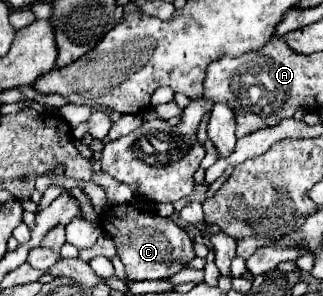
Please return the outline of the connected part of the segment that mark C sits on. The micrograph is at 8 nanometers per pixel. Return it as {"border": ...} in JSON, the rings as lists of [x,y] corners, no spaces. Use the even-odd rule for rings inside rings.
{"border":[[[118,204],[110,206],[104,212],[104,216],[100,216],[100,222],[104,232],[112,238],[116,252],[126,266],[128,280],[170,278],[172,274],[182,270],[188,260],[194,258],[192,240],[170,218],[162,218],[152,212],[140,212],[132,204]],[[110,214],[124,214],[124,216],[110,216]]]}

